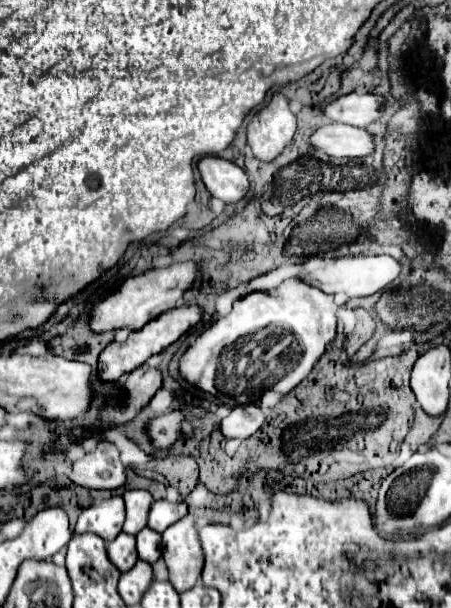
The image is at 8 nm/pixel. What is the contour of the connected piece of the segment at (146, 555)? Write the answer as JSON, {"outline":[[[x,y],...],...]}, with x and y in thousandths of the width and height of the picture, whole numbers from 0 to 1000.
{"outline":[[[317,868],[304,882],[304,908],[308,918],[339,928],[357,918],[357,878],[335,872],[335,868]]]}

